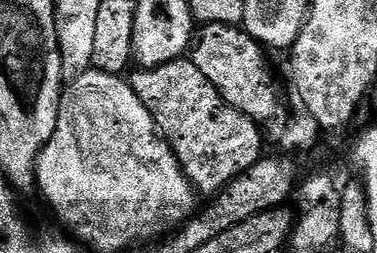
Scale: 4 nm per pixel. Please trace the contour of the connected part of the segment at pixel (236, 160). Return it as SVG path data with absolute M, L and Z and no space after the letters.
M193 60L164 63L155 69L139 68L137 72L129 74L131 87L153 114L162 136L178 157L182 172L190 178L199 194L217 194L229 181L236 180L257 161L263 160L259 122L226 102L220 91L204 79Z

